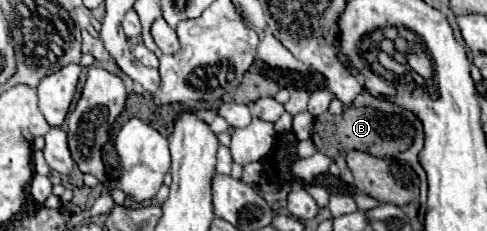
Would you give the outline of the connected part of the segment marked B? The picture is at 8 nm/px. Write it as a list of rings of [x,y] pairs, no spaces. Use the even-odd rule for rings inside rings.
[[[352,106],[352,108],[344,110],[340,116],[334,116],[330,112],[320,114],[320,118],[316,118],[316,124],[314,124],[312,142],[316,144],[318,152],[324,152],[332,158],[342,148],[344,148],[344,152],[362,150],[362,152],[368,152],[378,158],[396,158],[400,152],[404,152],[412,146],[414,136],[416,136],[416,130],[400,114],[384,114],[370,106],[360,106],[360,108]]]

